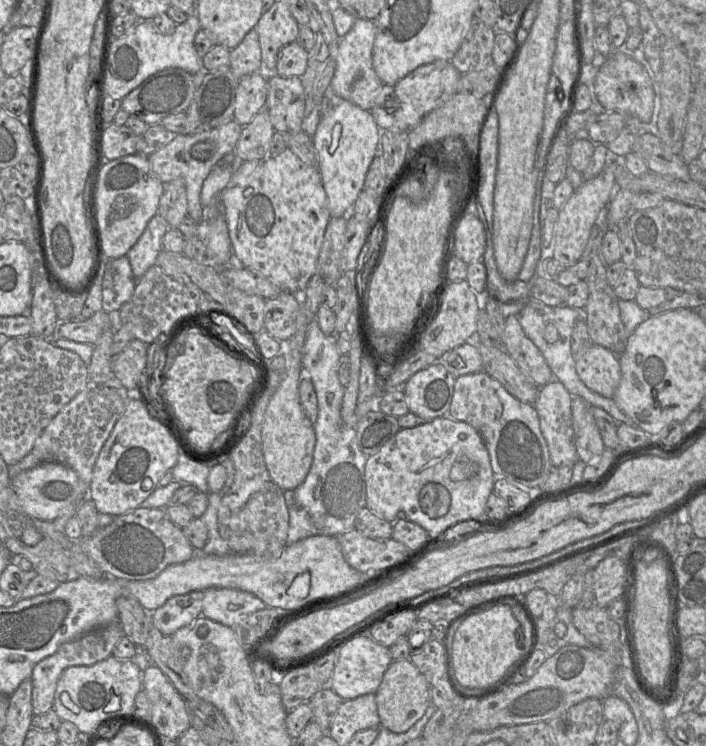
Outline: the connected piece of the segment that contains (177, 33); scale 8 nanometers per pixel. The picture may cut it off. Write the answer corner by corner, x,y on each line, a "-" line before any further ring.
195,1
195,14
188,15
184,23
177,24
170,35
160,33
151,20
138,20
124,35
112,37
107,49
102,97
121,100
143,81
168,68
180,68
192,75
201,76
206,71
203,70
202,57
194,48
194,37
200,29

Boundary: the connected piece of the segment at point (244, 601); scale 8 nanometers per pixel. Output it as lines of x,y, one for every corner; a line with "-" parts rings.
214,587
203,593
202,616
228,627
267,607
254,594
235,588

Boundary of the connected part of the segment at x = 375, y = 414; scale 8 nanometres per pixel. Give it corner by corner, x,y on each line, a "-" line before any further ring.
369,411
355,424
357,444
365,456
371,456
399,430
397,417
381,411

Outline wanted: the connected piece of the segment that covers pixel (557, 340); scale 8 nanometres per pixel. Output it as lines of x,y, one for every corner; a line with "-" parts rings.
529,298
524,303
518,315
526,336
542,353
553,373
554,379
561,382
572,396
580,396
591,406
602,408
617,422
634,425
632,419
619,408
613,398
606,398
592,391
579,378
571,352
571,334
576,321
580,318
583,318
583,310
577,310
567,305
548,306
532,298

